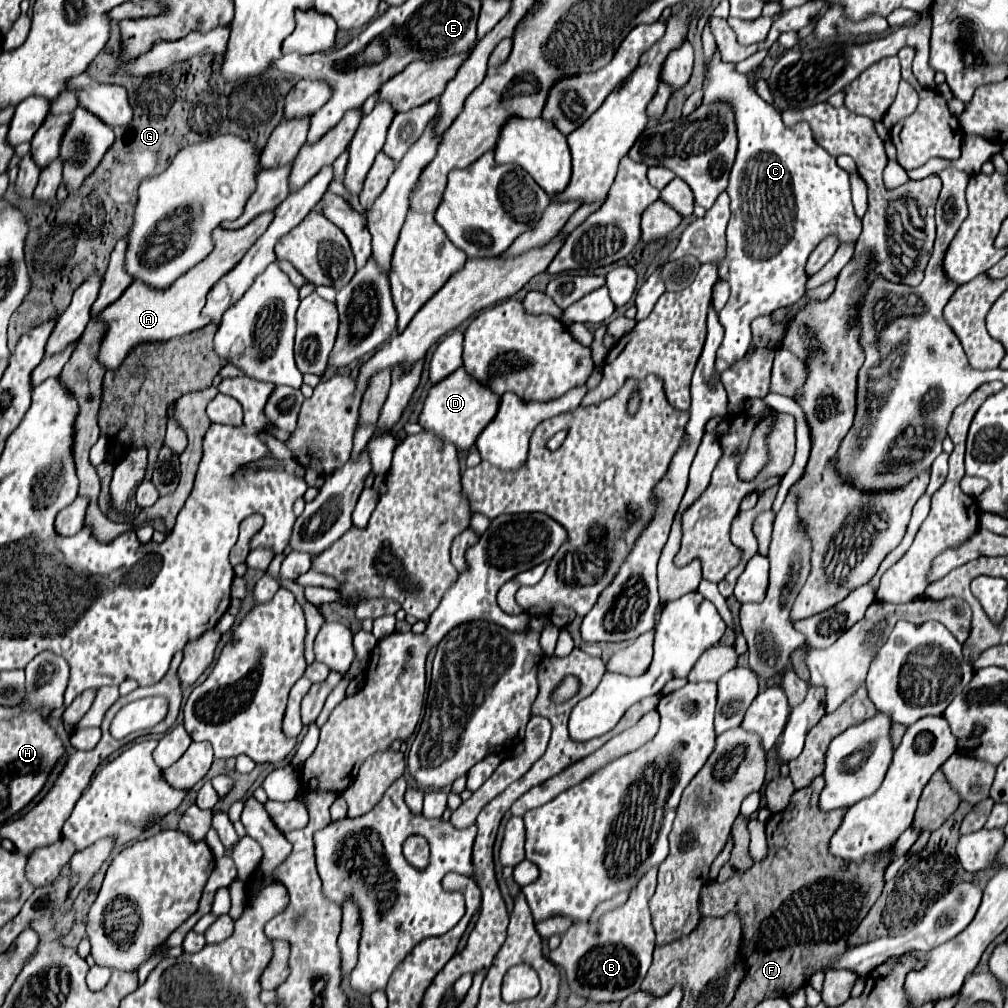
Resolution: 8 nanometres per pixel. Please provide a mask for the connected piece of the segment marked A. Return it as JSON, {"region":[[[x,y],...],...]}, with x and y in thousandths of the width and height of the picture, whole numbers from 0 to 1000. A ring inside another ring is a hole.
{"region":[[[264,210],[264,212],[254,214],[248,222],[244,222],[242,226],[236,226],[236,228],[214,226],[212,228],[214,244],[208,250],[208,254],[204,254],[200,260],[196,260],[192,266],[188,266],[175,280],[171,280],[171,284],[167,284],[163,288],[149,286],[141,278],[133,278],[131,284],[99,312],[99,315],[107,319],[107,329],[101,337],[97,357],[105,365],[117,365],[117,361],[121,361],[123,353],[129,349],[129,345],[133,345],[133,341],[141,341],[145,337],[159,337],[159,339],[169,337],[169,335],[188,331],[188,329],[208,321],[208,315],[200,313],[200,306],[204,302],[204,292],[222,272],[226,272],[238,260],[238,256],[244,252],[244,248],[256,238],[256,234],[262,232],[262,228],[268,224],[270,218],[272,218],[272,210]]]}

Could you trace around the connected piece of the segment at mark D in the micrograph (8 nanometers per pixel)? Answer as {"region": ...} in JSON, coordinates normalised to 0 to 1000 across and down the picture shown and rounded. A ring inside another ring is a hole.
{"region":[[[454,365],[438,379],[429,383],[417,411],[417,421],[421,423],[421,427],[440,433],[440,437],[448,438],[454,446],[466,446],[470,442],[470,437],[474,435],[474,429],[478,429],[478,425],[482,425],[482,421],[490,417],[494,409],[494,397],[494,391],[486,389],[486,385],[480,385],[460,365]]]}

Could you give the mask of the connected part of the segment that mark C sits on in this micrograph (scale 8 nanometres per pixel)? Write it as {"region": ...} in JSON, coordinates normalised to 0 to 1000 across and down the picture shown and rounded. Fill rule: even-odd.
{"region":[[[712,52],[708,54],[702,79],[698,81],[698,101],[718,99],[730,111],[730,125],[732,125],[732,155],[724,171],[722,181],[722,194],[724,194],[724,208],[726,216],[722,220],[722,244],[720,254],[712,262],[714,278],[724,282],[724,298],[720,306],[712,312],[714,321],[718,323],[718,339],[710,353],[710,373],[714,373],[716,365],[724,365],[724,361],[732,359],[746,341],[744,319],[750,313],[764,312],[772,306],[788,302],[800,290],[800,258],[804,250],[823,232],[833,234],[833,240],[843,240],[853,234],[853,218],[847,212],[847,204],[843,198],[843,179],[841,173],[829,163],[829,157],[823,155],[815,145],[812,145],[806,137],[806,129],[800,121],[792,121],[790,125],[782,127],[776,121],[774,111],[760,103],[744,85],[740,73],[728,71],[728,63],[716,63],[712,60]]]}

